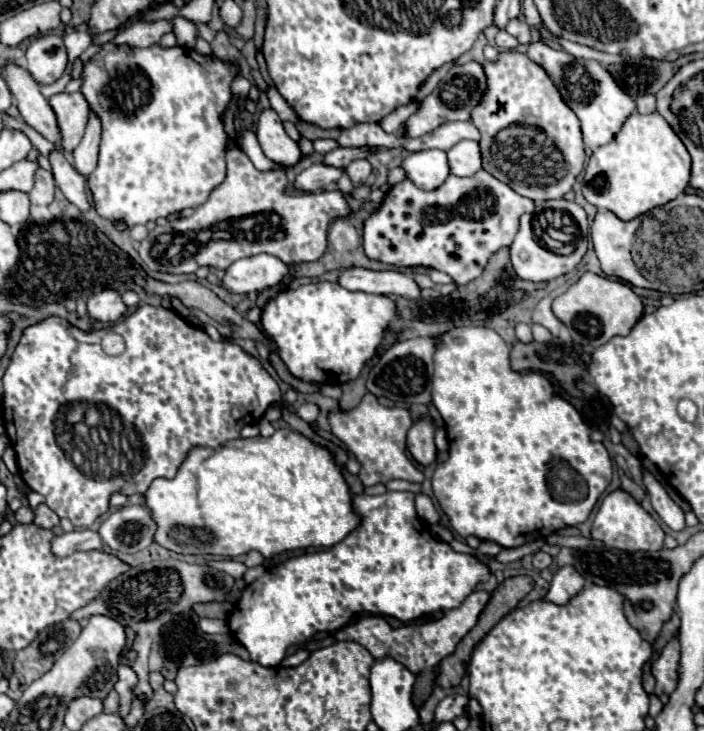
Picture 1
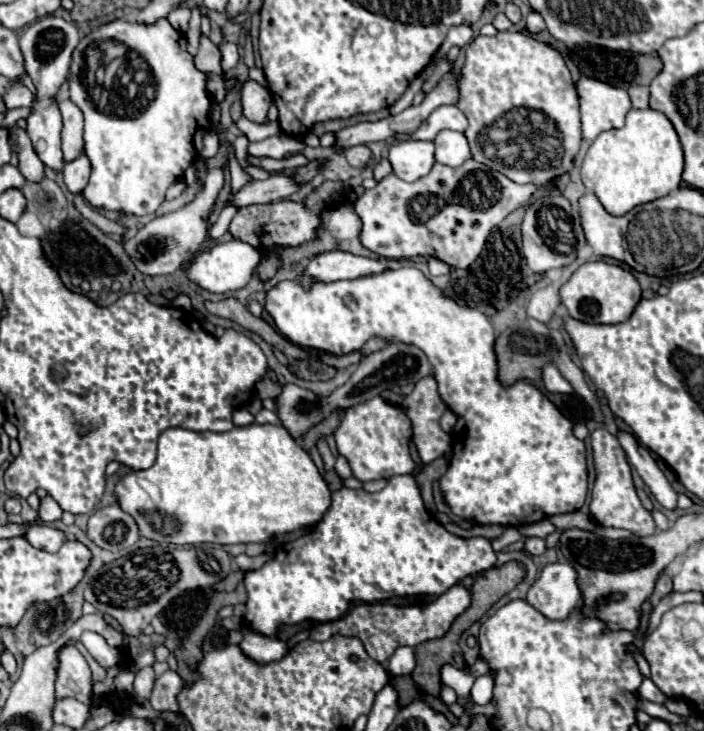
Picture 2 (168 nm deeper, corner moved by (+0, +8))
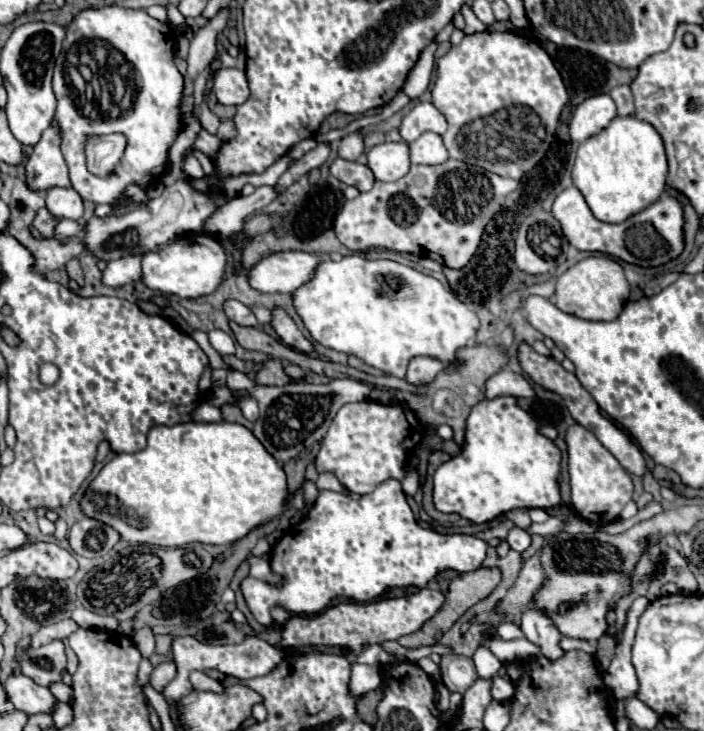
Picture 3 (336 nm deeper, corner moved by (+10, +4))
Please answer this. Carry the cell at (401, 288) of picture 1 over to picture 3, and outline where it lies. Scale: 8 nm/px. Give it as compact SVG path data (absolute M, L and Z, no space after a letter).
M276 252L250 270L250 286L260 292L296 292L314 278L322 256L308 252Z

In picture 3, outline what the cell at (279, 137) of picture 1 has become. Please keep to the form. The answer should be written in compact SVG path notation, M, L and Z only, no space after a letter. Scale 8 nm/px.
M226 68L220 70L214 80L214 94L224 106L238 106L250 98L250 88L244 70Z

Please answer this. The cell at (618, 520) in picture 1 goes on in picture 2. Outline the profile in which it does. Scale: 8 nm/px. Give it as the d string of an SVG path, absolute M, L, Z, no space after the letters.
M596 428L594 432L590 432L590 440L592 440L592 460L596 466L596 480L594 480L592 494L590 494L590 512L592 512L594 520L600 526L626 528L626 530L636 532L638 536L652 534L656 530L656 524L654 524L650 512L644 510L644 506L638 500L634 480L632 480L632 470L630 470L630 464L626 460L626 454L624 454L618 438L612 436L604 428Z

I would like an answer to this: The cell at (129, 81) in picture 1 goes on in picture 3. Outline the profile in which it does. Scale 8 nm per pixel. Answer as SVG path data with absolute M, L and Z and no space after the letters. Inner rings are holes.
M120 6L82 10L66 26L66 40L54 70L54 94L58 98L54 120L62 130L62 154L70 168L72 188L82 200L112 204L130 184L148 188L166 172L168 150L182 128L180 106L184 78L174 64L174 46L174 30L144 10ZM80 64L92 64L90 80L80 74ZM100 80L112 82L100 86ZM110 132L122 132L126 136L124 156L110 176L94 176L86 168L86 140Z

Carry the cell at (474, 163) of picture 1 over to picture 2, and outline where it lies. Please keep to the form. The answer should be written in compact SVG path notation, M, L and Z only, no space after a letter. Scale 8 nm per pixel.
M442 130L434 138L434 158L440 164L446 166L460 166L464 160L470 158L470 148L468 140L462 132L452 132L452 130Z

